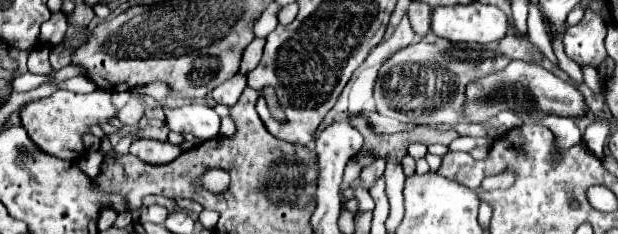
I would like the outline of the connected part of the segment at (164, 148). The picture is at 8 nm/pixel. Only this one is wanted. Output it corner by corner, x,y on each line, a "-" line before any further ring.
134,140
130,146
130,154
140,158
142,162
150,164
168,164
180,154
180,146
170,144
170,142
160,142
160,140

